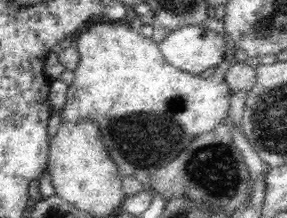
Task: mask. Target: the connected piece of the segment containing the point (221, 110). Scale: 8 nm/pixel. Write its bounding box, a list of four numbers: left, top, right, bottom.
[61,21,233,186]

